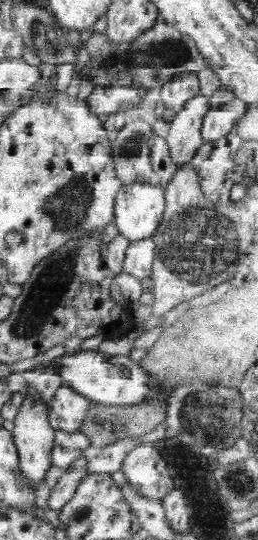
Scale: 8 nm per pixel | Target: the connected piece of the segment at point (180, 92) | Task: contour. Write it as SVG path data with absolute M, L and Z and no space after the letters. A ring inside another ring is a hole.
M182 72L161 87L161 97L166 108L179 112L189 99L199 94L197 72Z

